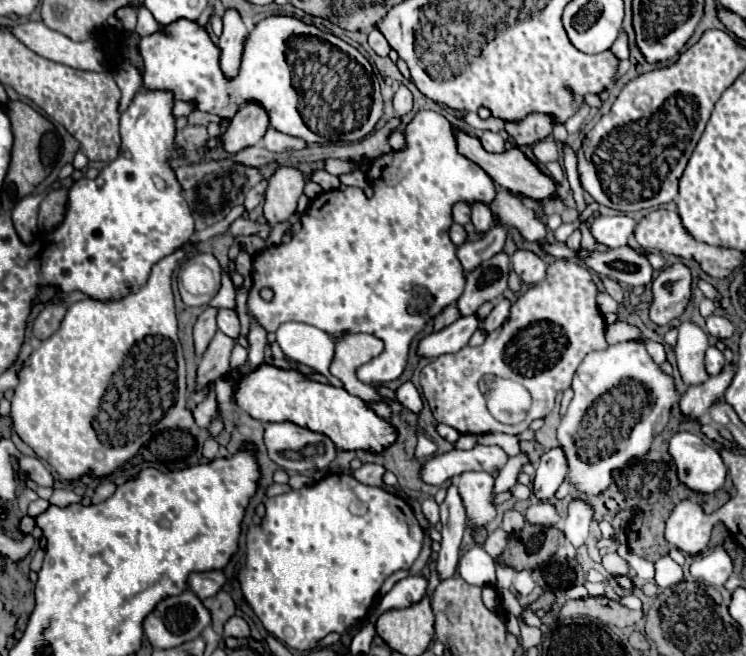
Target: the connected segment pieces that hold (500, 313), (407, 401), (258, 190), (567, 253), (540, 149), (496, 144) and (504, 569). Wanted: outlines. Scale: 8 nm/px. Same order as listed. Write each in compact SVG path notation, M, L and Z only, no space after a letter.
M500 298L500 300L496 302L492 314L482 322L482 328L484 328L486 332L496 330L496 328L508 318L508 314L510 314L510 304L512 304L512 302L510 302L508 298Z
M402 384L402 386L396 390L396 398L398 398L398 402L400 402L402 406L410 408L410 410L416 412L416 414L422 410L422 400L420 400L420 394L418 394L418 390L416 390L414 386Z
M263 179L246 194L243 206L247 212L251 212L260 204L266 191L265 187L268 187L268 181Z
M542 244L542 248L544 248L544 252L552 254L554 258L566 258L566 260L576 258L576 252L568 250L564 244Z
M546 138L538 144L532 146L534 150L534 156L540 164L548 164L548 162L554 162L558 160L558 146L556 146L556 140L554 138Z
M484 132L482 138L480 138L482 146L488 150L488 152L502 152L504 150L504 140L500 134L494 134L494 132Z
M496 562L496 586L498 588L512 588L512 580L514 580L514 574L516 570L502 564L502 562Z

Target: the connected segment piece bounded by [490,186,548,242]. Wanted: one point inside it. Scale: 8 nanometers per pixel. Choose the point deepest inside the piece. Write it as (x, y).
(508, 209)

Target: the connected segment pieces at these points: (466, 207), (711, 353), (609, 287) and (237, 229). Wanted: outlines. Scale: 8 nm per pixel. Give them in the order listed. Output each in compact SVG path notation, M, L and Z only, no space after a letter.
M458 202L456 206L454 206L454 210L452 210L452 216L454 216L454 222L458 222L458 224L468 224L470 222L470 204L466 204L466 202Z
M710 346L710 348L706 350L706 370L708 370L708 374L710 374L710 376L716 376L716 374L722 372L724 366L726 366L724 354L722 354L716 346Z
M604 278L602 280L604 282L604 288L606 288L606 292L618 302L618 304L622 304L624 302L624 292L622 292L622 288L620 288L620 284L616 282L616 280L610 280L610 278Z
M236 218L232 224L230 224L230 228L228 228L228 232L232 234L232 236L250 236L250 234L256 234L258 232L258 226L254 224L254 222L250 222L248 218Z

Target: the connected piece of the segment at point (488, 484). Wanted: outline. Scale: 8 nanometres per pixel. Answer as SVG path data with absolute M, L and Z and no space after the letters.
M464 472L456 478L456 488L466 508L466 528L484 528L496 516L494 476L488 472Z

